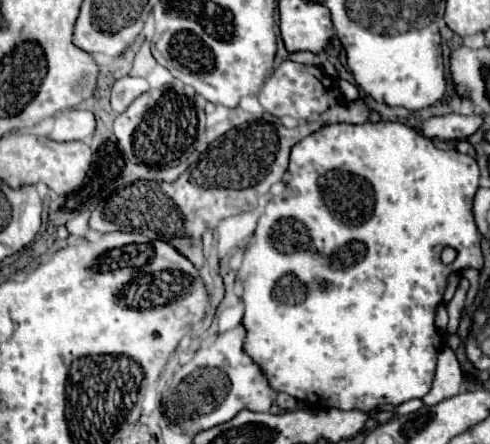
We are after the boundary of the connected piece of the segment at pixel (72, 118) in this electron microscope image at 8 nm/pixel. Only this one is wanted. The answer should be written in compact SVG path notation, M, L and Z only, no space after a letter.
M64 110L54 116L54 128L50 132L52 140L84 140L96 130L96 116L88 110Z

